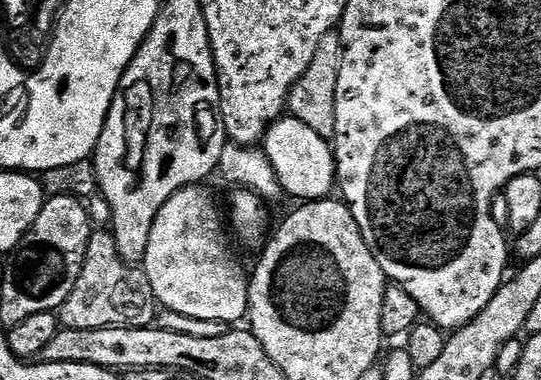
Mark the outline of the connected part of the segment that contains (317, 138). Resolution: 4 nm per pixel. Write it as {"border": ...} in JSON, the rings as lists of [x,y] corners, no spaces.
{"border":[[[287,114],[276,120],[263,137],[261,148],[266,152],[269,162],[273,162],[273,170],[288,197],[296,196],[296,201],[310,202],[326,200],[336,191],[335,153],[332,145],[297,117]]]}

